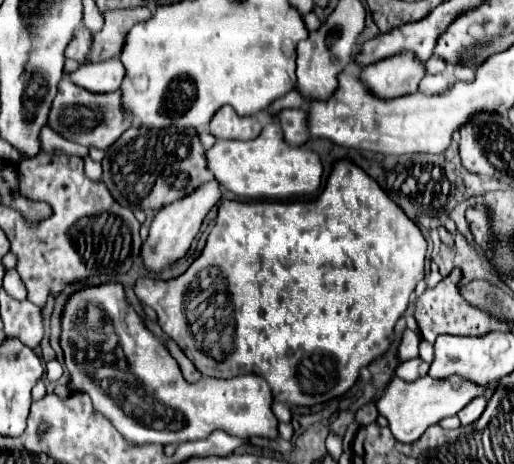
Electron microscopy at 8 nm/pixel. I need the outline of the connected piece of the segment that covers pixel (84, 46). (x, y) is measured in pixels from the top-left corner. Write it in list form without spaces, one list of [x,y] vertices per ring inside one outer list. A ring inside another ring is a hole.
[[[80,27],[80,31],[72,37],[72,41],[66,47],[66,59],[86,63],[86,57],[90,53],[90,39],[92,39],[92,35],[84,27]]]

